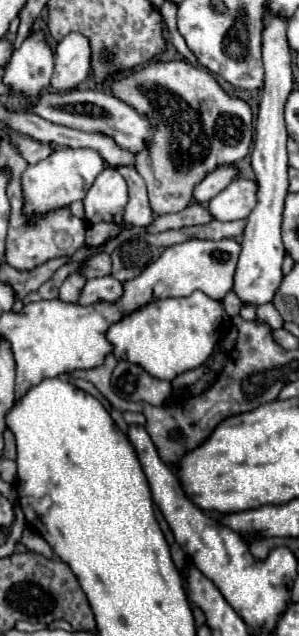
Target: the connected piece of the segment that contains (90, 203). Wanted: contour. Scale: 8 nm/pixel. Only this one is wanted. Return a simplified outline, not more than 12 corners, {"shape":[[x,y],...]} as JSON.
{"shape":[[104,168],[84,198],[86,222],[120,224],[128,186]]}

